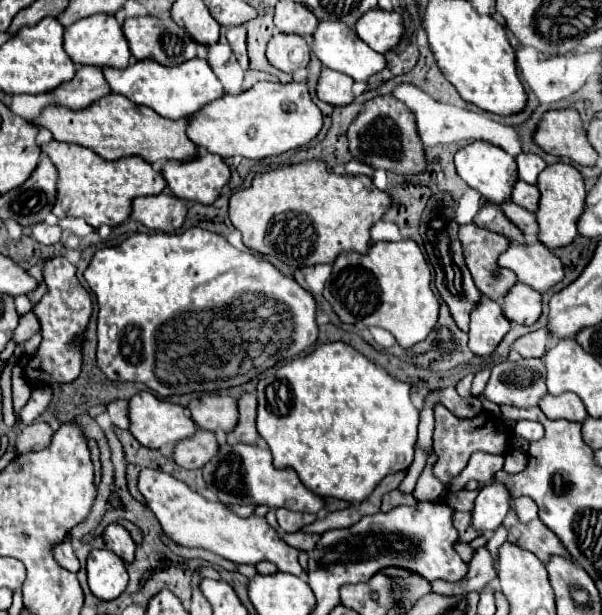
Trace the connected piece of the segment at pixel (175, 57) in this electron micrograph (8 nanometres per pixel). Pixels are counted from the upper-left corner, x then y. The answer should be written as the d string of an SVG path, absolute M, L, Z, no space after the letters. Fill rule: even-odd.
M155 16L127 18L125 24L123 24L123 32L125 32L125 38L129 40L131 54L133 54L137 60L153 58L153 60L157 60L159 64L175 66L175 64L181 64L181 62L185 62L185 60L195 58L197 42L185 32L185 28L177 26L171 18L165 18L165 20L159 20L159 18L155 18Z

